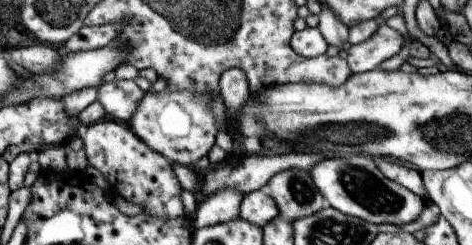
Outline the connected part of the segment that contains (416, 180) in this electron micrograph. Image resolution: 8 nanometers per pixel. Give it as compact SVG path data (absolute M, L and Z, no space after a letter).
M371 156L371 158L374 160L376 167L388 179L395 181L402 187L406 187L406 189L409 189L421 198L427 199L426 187L424 187L421 172L417 169L409 169L404 167L404 165L400 165L400 163L396 163L396 161L388 161L390 157Z

